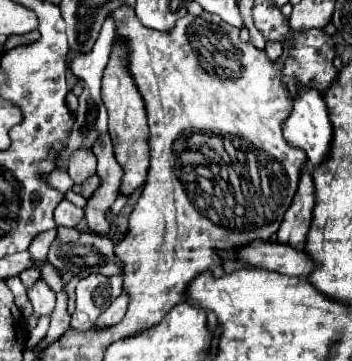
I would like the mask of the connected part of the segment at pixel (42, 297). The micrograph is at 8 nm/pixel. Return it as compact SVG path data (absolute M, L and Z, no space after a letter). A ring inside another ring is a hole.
M39 279L29 291L27 291L31 303L33 303L33 314L26 318L26 328L31 331L36 327L38 318L43 315L51 315L55 309L55 293L47 287L43 279Z

